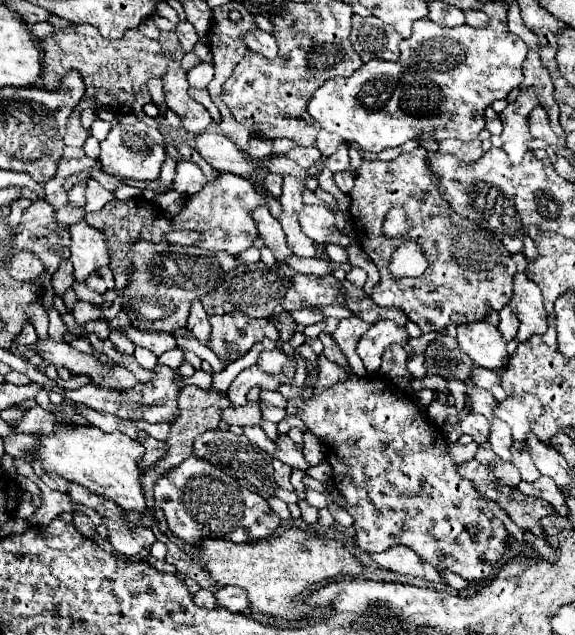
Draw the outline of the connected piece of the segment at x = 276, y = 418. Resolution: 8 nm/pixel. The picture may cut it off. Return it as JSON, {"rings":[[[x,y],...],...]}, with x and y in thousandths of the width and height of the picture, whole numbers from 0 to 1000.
{"rings":[[[464,639],[454,647],[454,652],[461,661],[471,663],[480,668],[483,668],[490,661],[496,661],[496,657],[499,654],[494,644],[477,639]]]}

